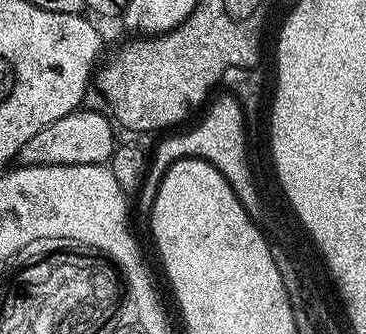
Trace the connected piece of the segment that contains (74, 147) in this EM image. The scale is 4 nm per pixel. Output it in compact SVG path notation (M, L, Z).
M78 109L67 113L67 117L59 117L59 121L51 121L47 129L39 129L39 133L35 133L35 137L31 137L27 145L23 145L19 156L20 162L26 167L108 164L113 157L115 146L114 124L108 114L105 116L97 111L85 110Z

